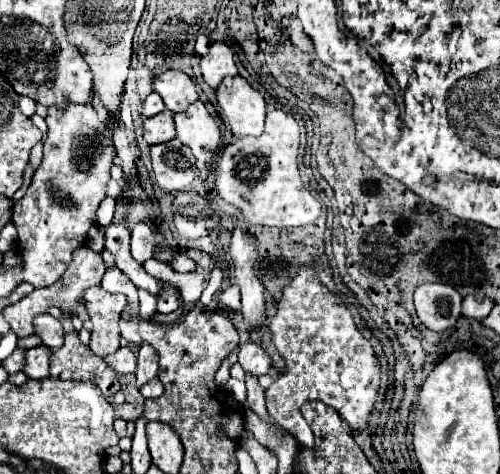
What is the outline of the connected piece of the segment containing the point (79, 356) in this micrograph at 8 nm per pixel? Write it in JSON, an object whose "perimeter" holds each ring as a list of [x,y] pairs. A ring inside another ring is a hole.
{"perimeter":[[[77,332],[65,334],[65,344],[59,350],[53,350],[51,378],[57,378],[57,380],[91,380],[103,392],[105,398],[111,398],[121,390],[119,374],[115,374],[115,370],[103,358],[93,354],[89,346],[83,346],[77,338]]]}

